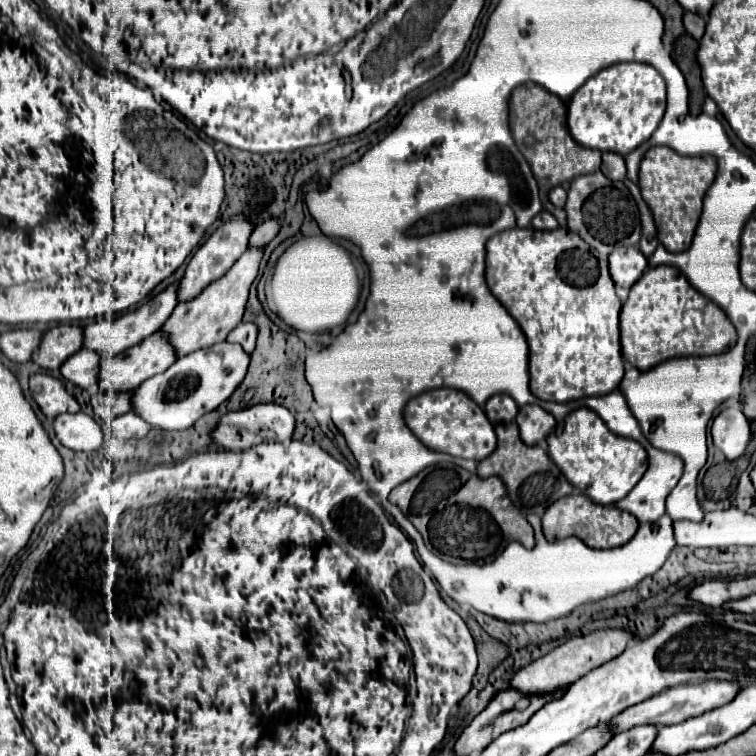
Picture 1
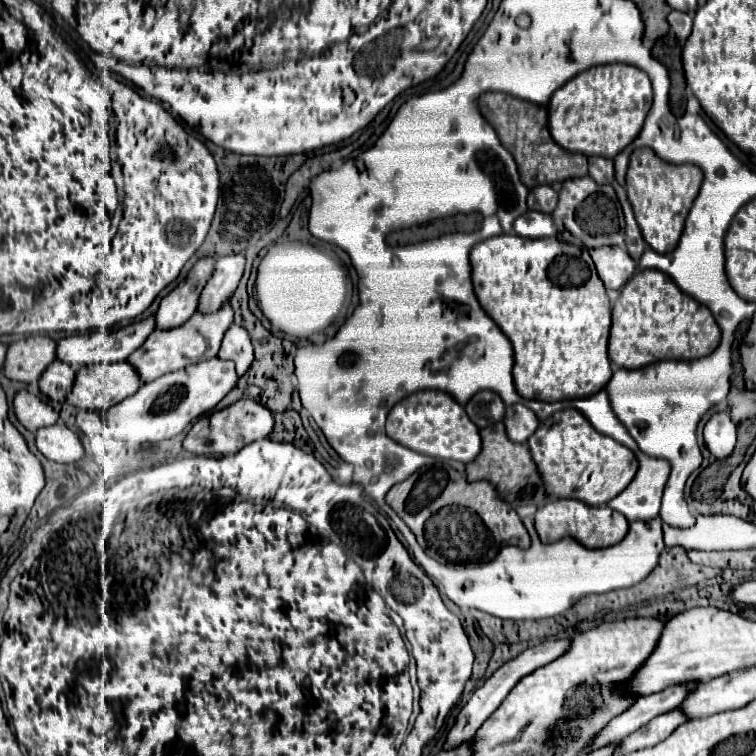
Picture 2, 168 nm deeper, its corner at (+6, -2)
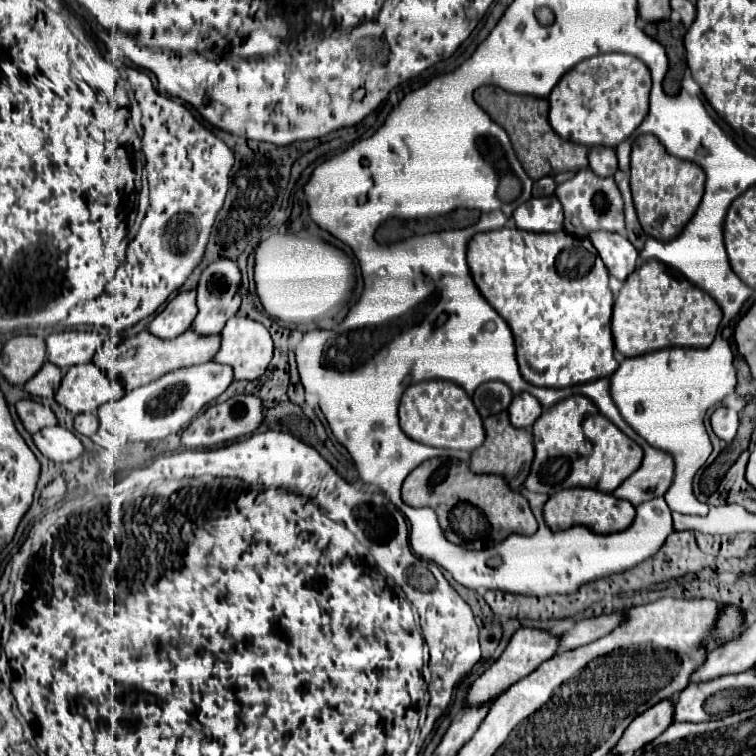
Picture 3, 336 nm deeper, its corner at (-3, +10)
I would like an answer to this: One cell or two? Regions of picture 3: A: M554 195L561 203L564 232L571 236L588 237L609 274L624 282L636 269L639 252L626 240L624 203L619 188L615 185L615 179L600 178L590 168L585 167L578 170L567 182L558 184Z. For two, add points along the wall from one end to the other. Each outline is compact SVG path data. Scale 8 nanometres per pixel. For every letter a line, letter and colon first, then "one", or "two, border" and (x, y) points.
A: two, border (625, 235), (613, 231), (595, 230), (588, 236)

